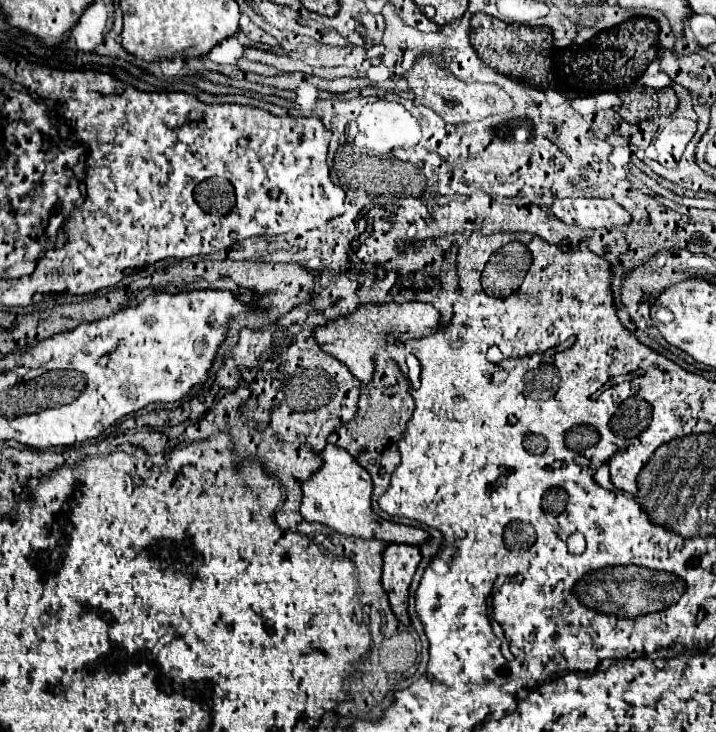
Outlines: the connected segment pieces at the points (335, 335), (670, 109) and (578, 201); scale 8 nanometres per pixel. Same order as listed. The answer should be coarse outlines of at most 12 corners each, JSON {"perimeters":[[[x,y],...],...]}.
{"perimeters":[[[427,302],[365,304],[315,328],[317,344],[363,384],[389,318],[433,318]],[[671,86],[661,94],[661,116],[671,116],[679,106]],[[563,198],[551,212],[579,228],[629,224],[629,212],[601,198]]]}

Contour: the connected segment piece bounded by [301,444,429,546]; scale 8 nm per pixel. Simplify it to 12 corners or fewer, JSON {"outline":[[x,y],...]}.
{"outline":[[327,444],[301,516],[343,536],[421,546],[425,530],[371,510],[371,476]]}

